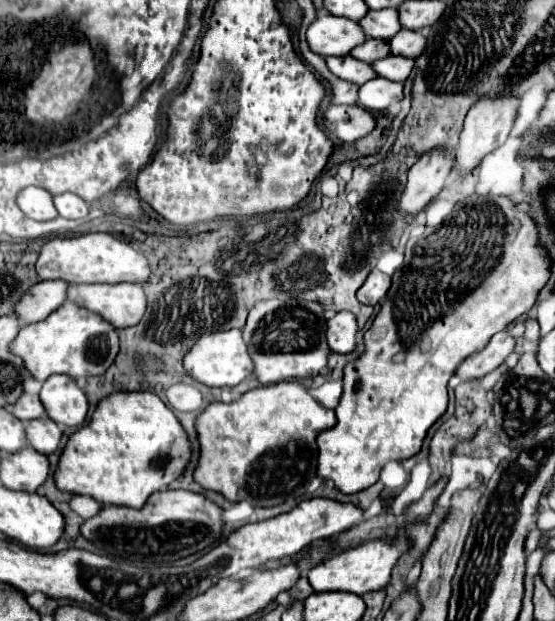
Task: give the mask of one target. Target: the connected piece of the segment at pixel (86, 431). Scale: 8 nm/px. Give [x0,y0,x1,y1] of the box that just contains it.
[55,391,189,509]

